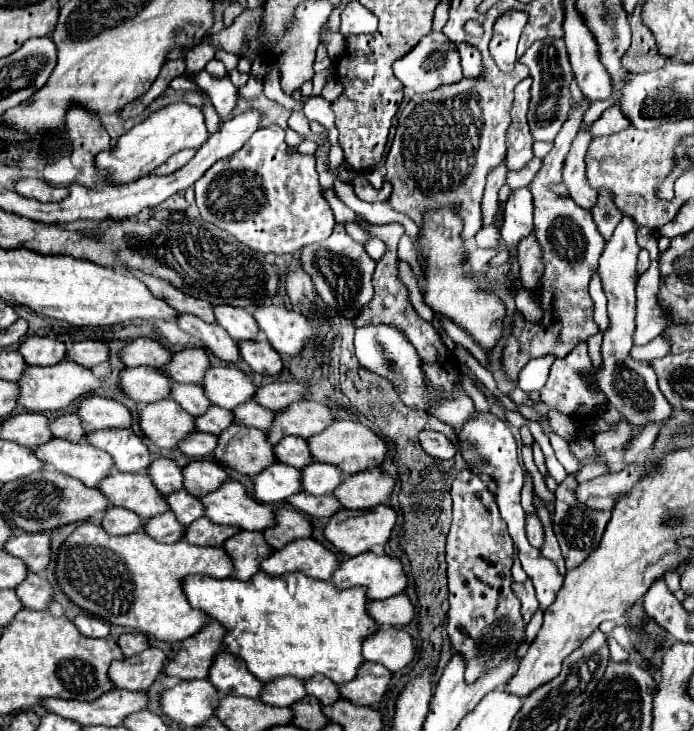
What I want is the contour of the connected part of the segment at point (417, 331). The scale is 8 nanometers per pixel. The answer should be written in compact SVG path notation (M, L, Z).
M357 215L355 223L367 231L371 237L381 239L387 245L387 253L377 261L375 273L373 273L373 289L375 289L375 297L355 315L353 325L355 327L367 327L367 325L393 325L395 329L399 329L409 343L417 349L417 355L421 359L421 369L425 375L425 381L439 389L441 395L437 399L431 399L431 407L429 413L433 417L437 417L441 423L445 423L447 427L451 427L453 433L459 433L463 429L463 425L469 421L469 417L475 413L473 407L473 399L463 391L461 387L461 371L459 371L459 361L455 359L455 355L445 347L445 343L441 341L441 335L431 327L431 323L427 323L425 319L421 319L417 315L417 311L413 309L413 305L409 303L409 293L407 289L401 285L401 281L397 279L397 243L403 235L403 225L401 223L389 223L389 225L371 225L365 219L361 219Z

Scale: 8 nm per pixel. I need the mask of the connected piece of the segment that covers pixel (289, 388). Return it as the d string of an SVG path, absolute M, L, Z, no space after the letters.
M269 383L259 387L255 393L255 401L267 409L283 411L295 401L303 401L309 393L309 387L303 383Z

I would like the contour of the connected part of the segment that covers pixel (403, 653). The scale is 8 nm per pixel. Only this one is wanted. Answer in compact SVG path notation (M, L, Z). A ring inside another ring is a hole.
M381 627L371 639L363 641L365 661L381 663L389 671L397 673L407 667L417 655L417 645L413 637L401 627Z

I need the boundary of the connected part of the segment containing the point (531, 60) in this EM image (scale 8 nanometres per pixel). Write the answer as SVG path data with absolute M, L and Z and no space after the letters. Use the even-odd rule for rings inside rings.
M543 39L535 41L519 59L525 63L531 71L533 77L533 87L531 87L531 105L529 105L529 127L535 131L535 117L545 117L539 125L537 131L549 131L555 133L563 125L563 121L569 115L571 109L571 93L569 93L569 83L573 79L571 65L569 65L569 55L565 49L563 39Z

